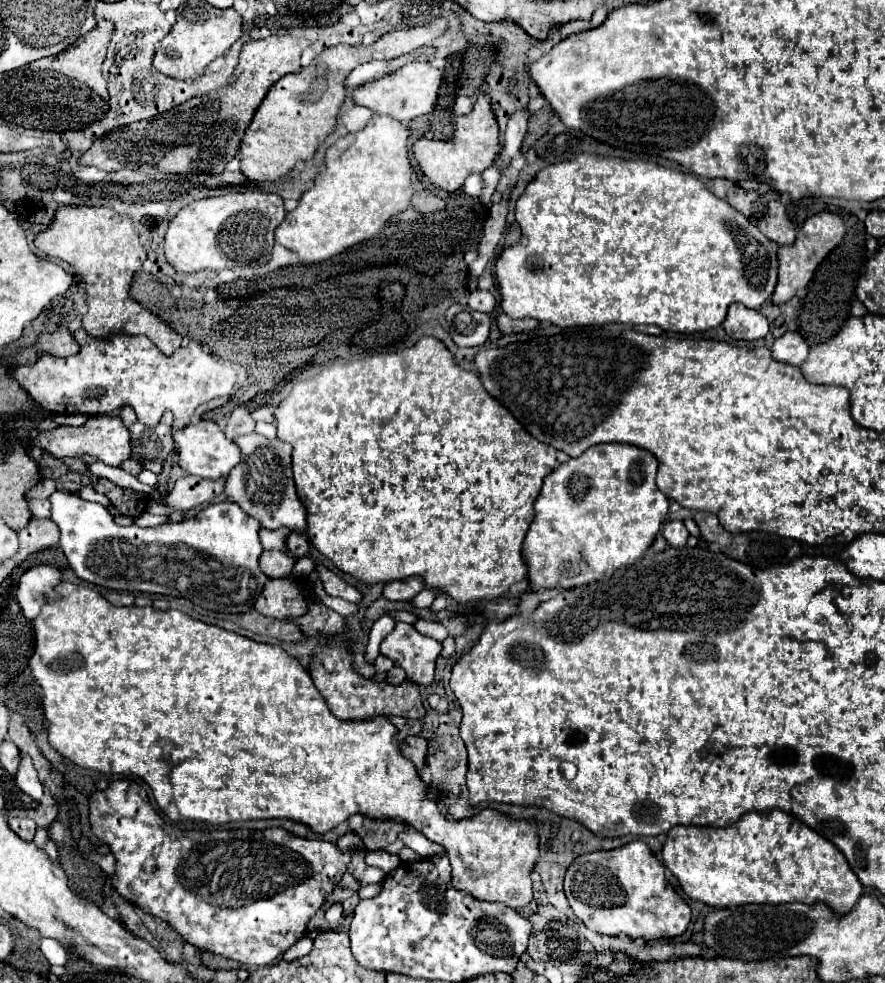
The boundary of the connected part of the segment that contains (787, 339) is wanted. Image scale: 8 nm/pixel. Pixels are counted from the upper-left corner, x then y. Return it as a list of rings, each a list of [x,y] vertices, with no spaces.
[[[786,332],[784,336],[776,338],[770,352],[772,352],[772,358],[778,360],[778,362],[792,364],[792,366],[802,366],[810,348],[798,332]]]

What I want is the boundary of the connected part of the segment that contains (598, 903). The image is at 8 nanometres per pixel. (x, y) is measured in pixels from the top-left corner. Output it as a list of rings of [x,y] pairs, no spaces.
[[[636,840],[630,844],[624,844],[620,848],[608,850],[608,852],[592,852],[578,856],[566,870],[564,880],[564,894],[574,910],[574,914],[590,928],[592,932],[604,934],[604,936],[630,936],[632,940],[644,938],[646,942],[678,936],[686,930],[690,922],[690,906],[688,902],[676,892],[676,888],[670,884],[666,876],[666,866],[652,854],[646,842]]]

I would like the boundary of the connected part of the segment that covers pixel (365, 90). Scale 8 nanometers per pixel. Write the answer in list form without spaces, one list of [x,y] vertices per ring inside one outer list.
[[[408,62],[402,68],[398,68],[396,72],[388,74],[380,80],[372,80],[372,82],[358,86],[352,92],[352,100],[358,106],[370,108],[374,114],[386,114],[386,116],[392,116],[398,122],[406,124],[416,116],[426,116],[426,114],[434,112],[440,82],[442,82],[442,70],[432,68],[428,62]]]

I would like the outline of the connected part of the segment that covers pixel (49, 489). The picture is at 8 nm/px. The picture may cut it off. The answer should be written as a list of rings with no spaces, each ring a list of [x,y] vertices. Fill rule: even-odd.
[[[43,478],[28,492],[27,500],[32,498],[47,499],[54,491],[56,491],[55,481],[52,479]]]

